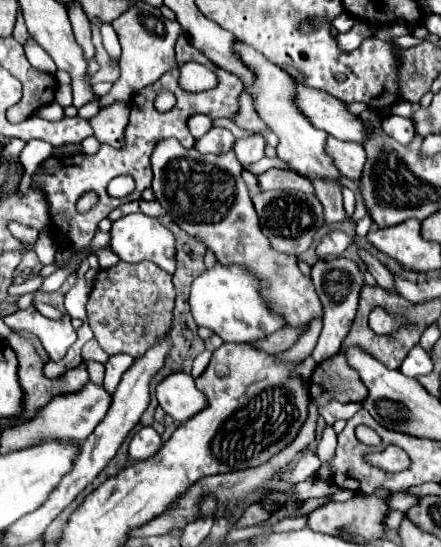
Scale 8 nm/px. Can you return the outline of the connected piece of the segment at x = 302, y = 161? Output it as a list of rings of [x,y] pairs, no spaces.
[[[235,40],[235,44],[233,44],[233,52],[245,64],[245,68],[251,68],[251,72],[253,72],[253,84],[245,84],[243,90],[253,98],[255,112],[259,114],[259,118],[269,126],[269,130],[273,130],[279,136],[277,156],[283,162],[287,162],[293,170],[297,170],[299,174],[303,174],[305,178],[309,178],[313,182],[317,198],[323,204],[325,224],[341,222],[341,186],[333,180],[333,178],[339,178],[339,170],[335,168],[333,160],[327,158],[327,154],[325,154],[323,142],[327,140],[327,134],[323,130],[317,130],[295,104],[293,78],[285,70],[281,70],[279,66],[275,66],[267,58],[263,58],[263,54],[259,54],[255,48],[251,48],[239,40]]]

